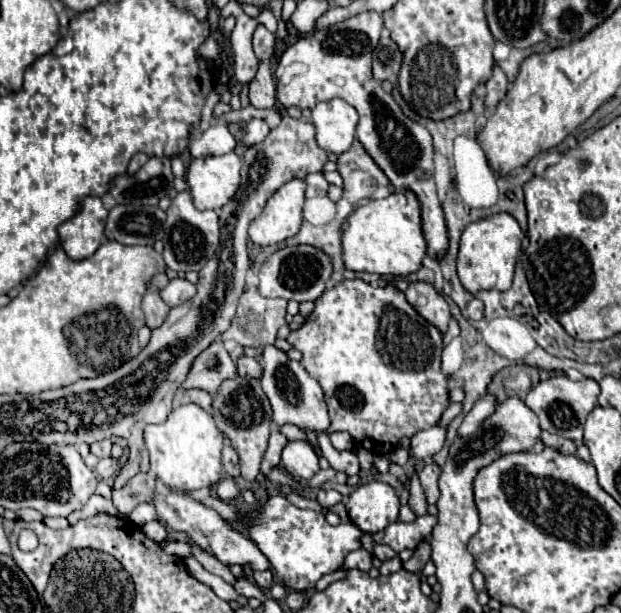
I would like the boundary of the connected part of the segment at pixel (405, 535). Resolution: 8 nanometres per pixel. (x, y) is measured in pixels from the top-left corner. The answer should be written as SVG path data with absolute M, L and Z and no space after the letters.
M418 516L414 522L394 522L386 530L374 534L374 542L390 546L394 552L402 552L404 548L414 550L420 542L430 542L432 538L432 528L436 526L438 518L436 516Z

